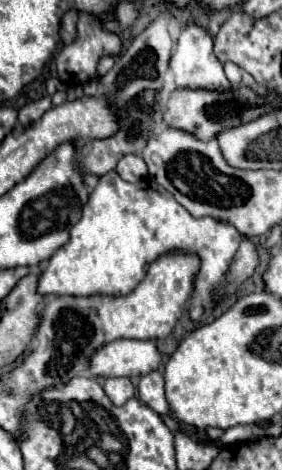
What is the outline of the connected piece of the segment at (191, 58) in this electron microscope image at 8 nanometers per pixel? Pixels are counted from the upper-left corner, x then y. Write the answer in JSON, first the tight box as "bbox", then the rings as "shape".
{"bbox":[169,26,233,90],"shape":[[[187,26],[181,32],[179,44],[175,46],[169,62],[173,74],[175,74],[175,84],[177,88],[185,86],[189,90],[233,90],[231,82],[223,74],[223,66],[213,54],[213,40],[211,36],[199,28],[199,26]]]}

